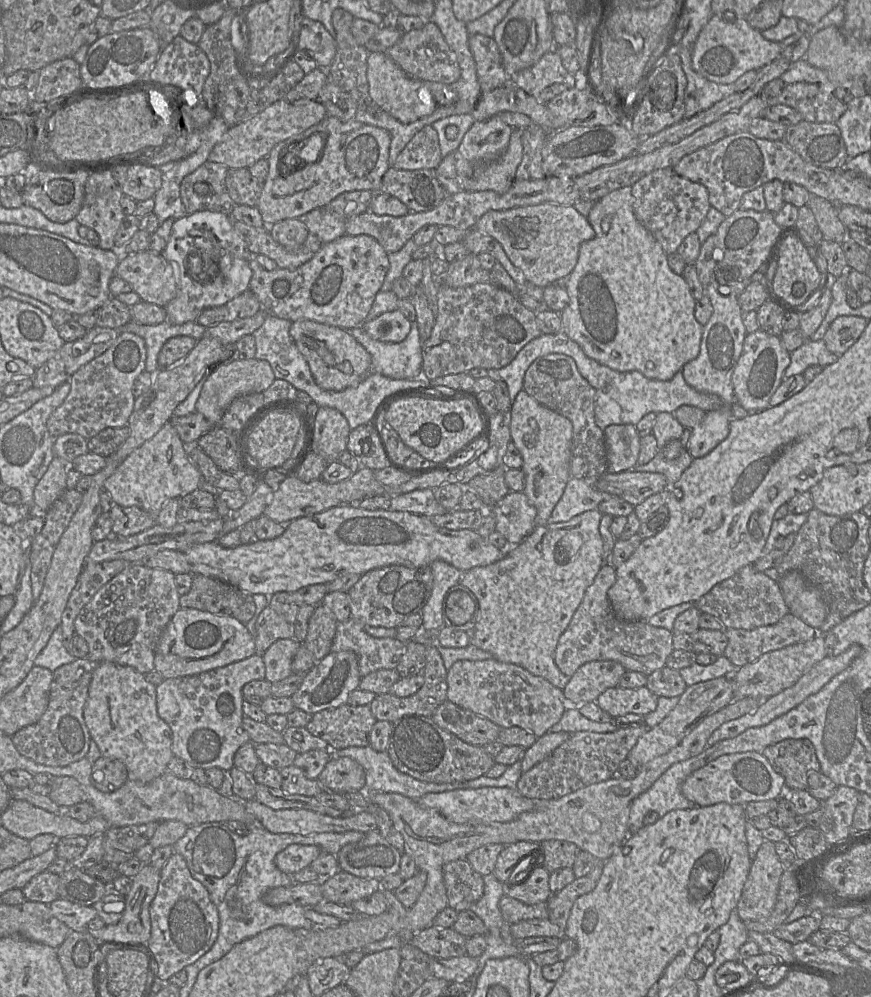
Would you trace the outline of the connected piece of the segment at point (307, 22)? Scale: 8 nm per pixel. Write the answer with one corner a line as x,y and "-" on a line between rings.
306,16
301,22
300,50
308,53
320,68
328,68
336,53
336,42
324,25

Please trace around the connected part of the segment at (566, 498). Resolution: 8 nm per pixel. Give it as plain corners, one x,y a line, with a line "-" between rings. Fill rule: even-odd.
571,476
563,495
551,513
549,523
566,522
583,512
598,509
599,504
604,500
619,498
595,488
598,478

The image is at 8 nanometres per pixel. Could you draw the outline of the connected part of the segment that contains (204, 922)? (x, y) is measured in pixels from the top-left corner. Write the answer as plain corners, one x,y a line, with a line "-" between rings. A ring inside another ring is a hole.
173,853
160,870
160,880
150,908
151,932
147,942
156,959
156,977
168,981
175,973
197,961
214,944
219,913
204,885
190,873
184,857

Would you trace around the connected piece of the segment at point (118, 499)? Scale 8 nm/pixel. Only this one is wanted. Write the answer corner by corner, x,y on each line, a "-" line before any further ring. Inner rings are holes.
167,422
159,431
158,433
153,436
151,439
146,441
144,444
142,444
139,448
134,450
125,460
124,462
117,468
117,470
105,481
104,488
111,494
113,500
116,504
124,507
129,506
136,506
147,513
149,513
154,519
156,524
156,518
159,515
159,512
163,506
163,504
171,499
171,498
182,498
185,495
193,492
199,487
199,482
202,479
202,474
199,472
199,470
192,464
190,459
188,458
186,452
185,452
185,444
180,439
176,429
171,425
170,422

